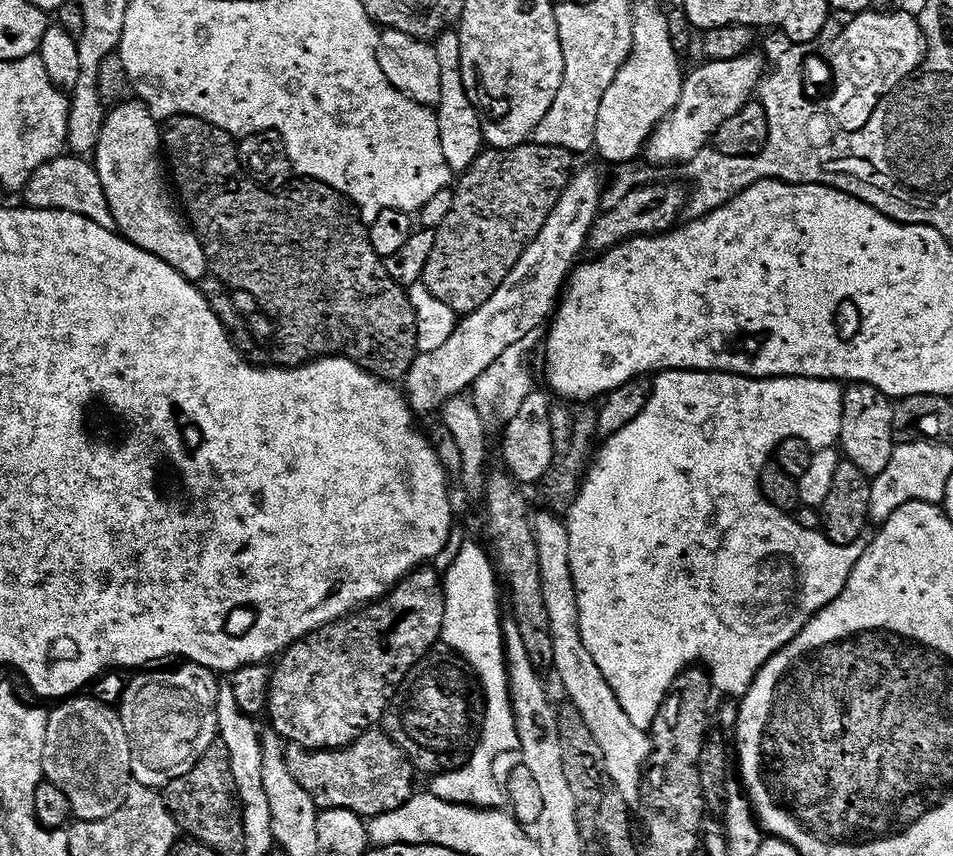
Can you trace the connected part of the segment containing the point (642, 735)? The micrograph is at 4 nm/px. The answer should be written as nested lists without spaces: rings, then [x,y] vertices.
[[[543,511],[535,513],[534,529],[543,597],[546,598],[547,617],[550,618],[550,633],[554,644],[554,675],[560,679],[560,684],[568,695],[567,699],[578,710],[578,714],[582,714],[586,726],[590,726],[590,734],[594,734],[594,742],[598,742],[598,747],[602,749],[602,758],[614,786],[618,786],[622,798],[632,806],[640,799],[640,782],[648,766],[652,741],[648,732],[638,730],[638,726],[630,722],[626,710],[622,710],[622,702],[618,702],[614,690],[610,690],[606,678],[602,678],[598,662],[594,662],[590,650],[586,650],[586,642],[582,642],[580,607],[572,577],[572,533],[569,525],[560,521],[563,519],[559,515]]]

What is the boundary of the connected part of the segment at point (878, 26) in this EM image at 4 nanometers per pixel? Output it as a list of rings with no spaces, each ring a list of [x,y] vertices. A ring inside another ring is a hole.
[[[869,10],[853,15],[849,19],[852,21],[833,42],[832,80],[836,85],[828,100],[828,112],[840,123],[837,124],[839,131],[861,132],[870,122],[880,101],[924,63],[926,41],[920,21],[904,11]]]

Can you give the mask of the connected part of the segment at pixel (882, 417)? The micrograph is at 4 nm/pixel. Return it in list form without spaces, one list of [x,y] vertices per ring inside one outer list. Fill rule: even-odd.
[[[853,383],[844,393],[844,417],[838,444],[847,463],[858,466],[858,470],[862,470],[869,478],[880,476],[882,470],[890,466],[892,451],[897,446],[894,439],[893,401],[874,386]]]

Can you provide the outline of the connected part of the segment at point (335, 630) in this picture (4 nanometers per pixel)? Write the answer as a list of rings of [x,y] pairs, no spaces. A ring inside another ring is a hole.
[[[345,616],[285,648],[272,668],[268,691],[266,716],[272,719],[271,731],[288,744],[331,750],[345,748],[363,732],[375,729],[394,695],[384,694],[392,658],[380,652],[376,660],[376,644],[366,640],[368,634],[362,636],[362,622],[350,622],[350,616]]]

